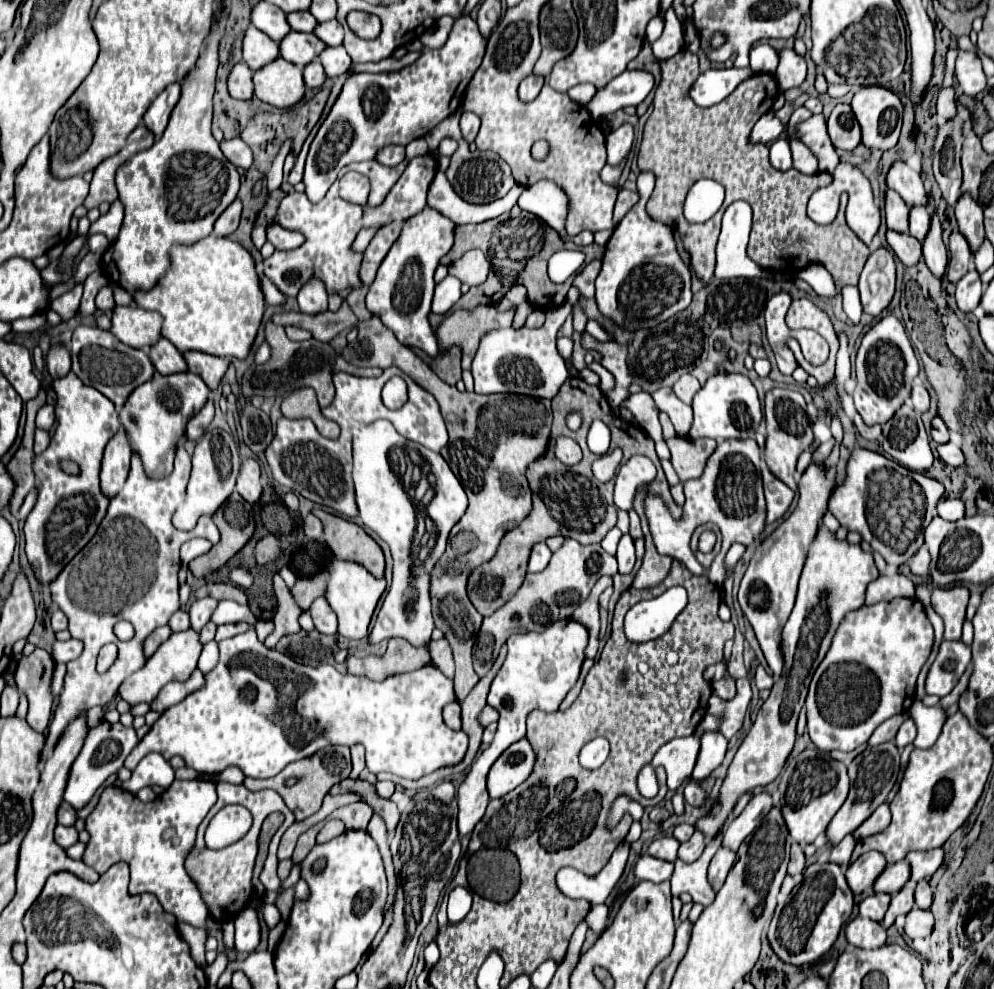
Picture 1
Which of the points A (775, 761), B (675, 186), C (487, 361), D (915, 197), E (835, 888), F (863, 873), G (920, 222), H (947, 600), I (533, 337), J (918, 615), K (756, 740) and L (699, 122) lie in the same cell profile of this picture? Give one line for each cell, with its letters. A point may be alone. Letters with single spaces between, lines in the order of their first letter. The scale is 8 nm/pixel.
A K
B L
C I
D
E
F
G
H
J

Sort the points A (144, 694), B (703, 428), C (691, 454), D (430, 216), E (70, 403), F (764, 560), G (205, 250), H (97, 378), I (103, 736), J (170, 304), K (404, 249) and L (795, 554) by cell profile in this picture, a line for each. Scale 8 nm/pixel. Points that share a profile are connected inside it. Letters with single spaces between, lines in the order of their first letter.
A
B
C
D K
E
F L
G J
H
I

